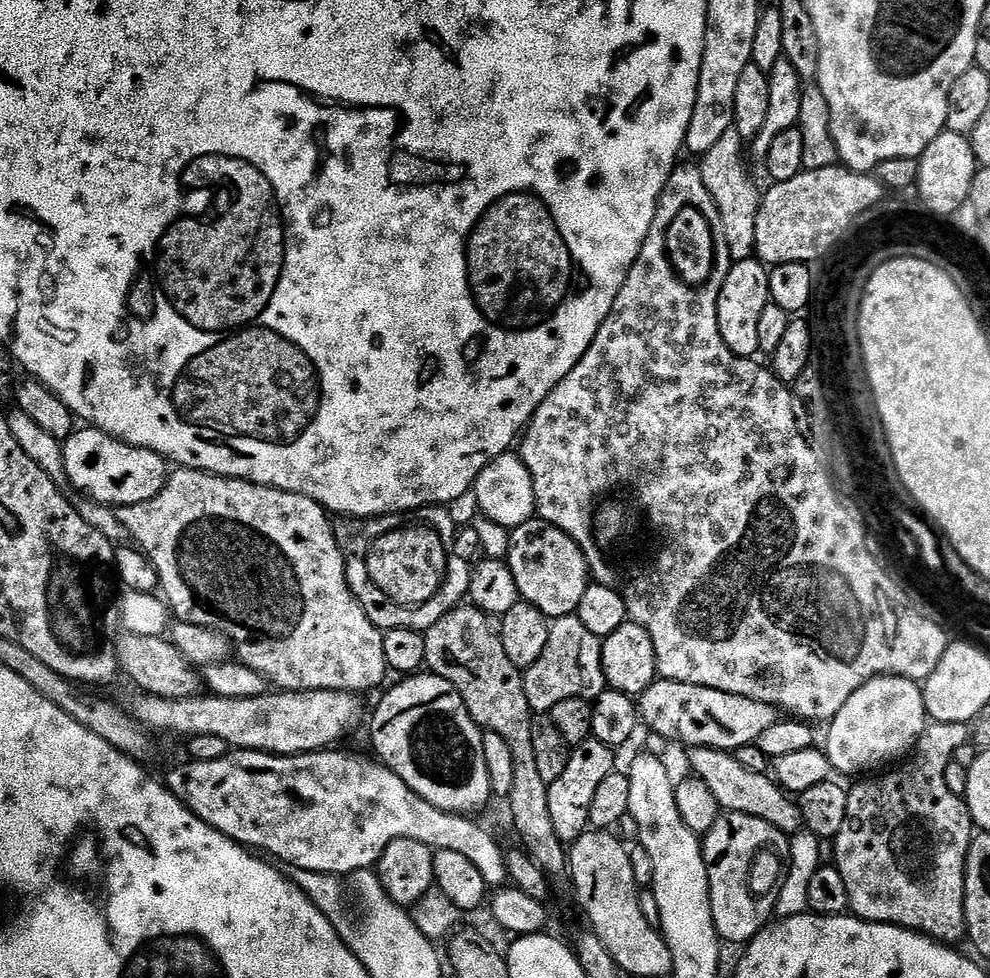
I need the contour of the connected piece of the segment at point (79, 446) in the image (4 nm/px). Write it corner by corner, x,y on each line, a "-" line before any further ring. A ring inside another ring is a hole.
84,426
84,429
73,431
63,441
63,471
67,478
74,478
76,484
90,488
89,497
96,504
102,500
117,509
128,504
146,502
160,495
170,481
169,461
152,448
142,448
139,444
128,444
101,428

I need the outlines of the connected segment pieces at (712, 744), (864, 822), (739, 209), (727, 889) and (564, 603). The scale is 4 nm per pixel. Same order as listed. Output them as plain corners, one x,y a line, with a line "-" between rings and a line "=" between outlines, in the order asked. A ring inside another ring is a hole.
658,678
637,697
639,719
644,726
668,740
678,740
698,750
714,749
734,752
737,748
753,745
760,732
756,729
756,699
744,695
716,690
712,687
697,686
692,688
692,681
666,680
=
929,723
916,741
916,757
909,764
877,780
864,780
848,788
848,818
834,837
834,867
842,874
842,882
846,882
851,915
874,924
899,924
923,930
941,942
965,935
964,863
968,861
968,846
974,839
974,825
965,801
952,793
947,776
948,759
955,754
956,747
967,740
970,740
968,724
=
731,128
718,140
714,148
703,155
700,162
704,186
706,186
707,192
711,195
720,214
721,226
719,231
725,236
728,246
732,244
732,236
746,236
746,238
742,238
744,250
731,252
731,258
734,262
751,259
755,253
754,228
762,197
761,189
758,190
750,178
744,160
736,150
743,144
744,139
734,128
=
725,811
720,814
702,840
704,861
708,871
708,889
710,890
710,910
712,921
721,941
729,942
733,937
743,937
746,941
759,935
768,918
773,916
777,901
777,889
786,872
789,837
784,836
785,829
778,824
771,824
754,814
=
533,518
511,529
511,544
506,563
514,574
519,595
549,618
573,615
590,583
590,560
575,536
558,524

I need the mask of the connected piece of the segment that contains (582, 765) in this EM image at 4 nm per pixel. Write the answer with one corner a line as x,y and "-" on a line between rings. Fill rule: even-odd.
590,737
575,745
568,755
566,768
559,778
548,787
548,808
554,830
561,841
570,844
589,827
589,810
598,784
615,771
615,751
596,737

